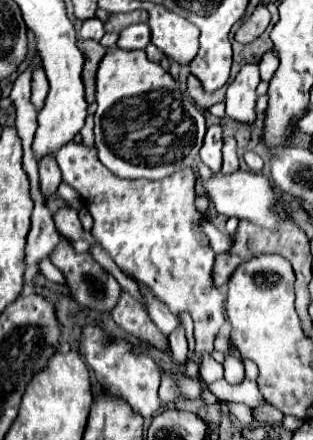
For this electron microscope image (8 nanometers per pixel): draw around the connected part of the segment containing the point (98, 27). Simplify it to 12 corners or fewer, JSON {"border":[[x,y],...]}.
{"border":[[96,17],[84,21],[82,39],[100,41],[104,23]]}

